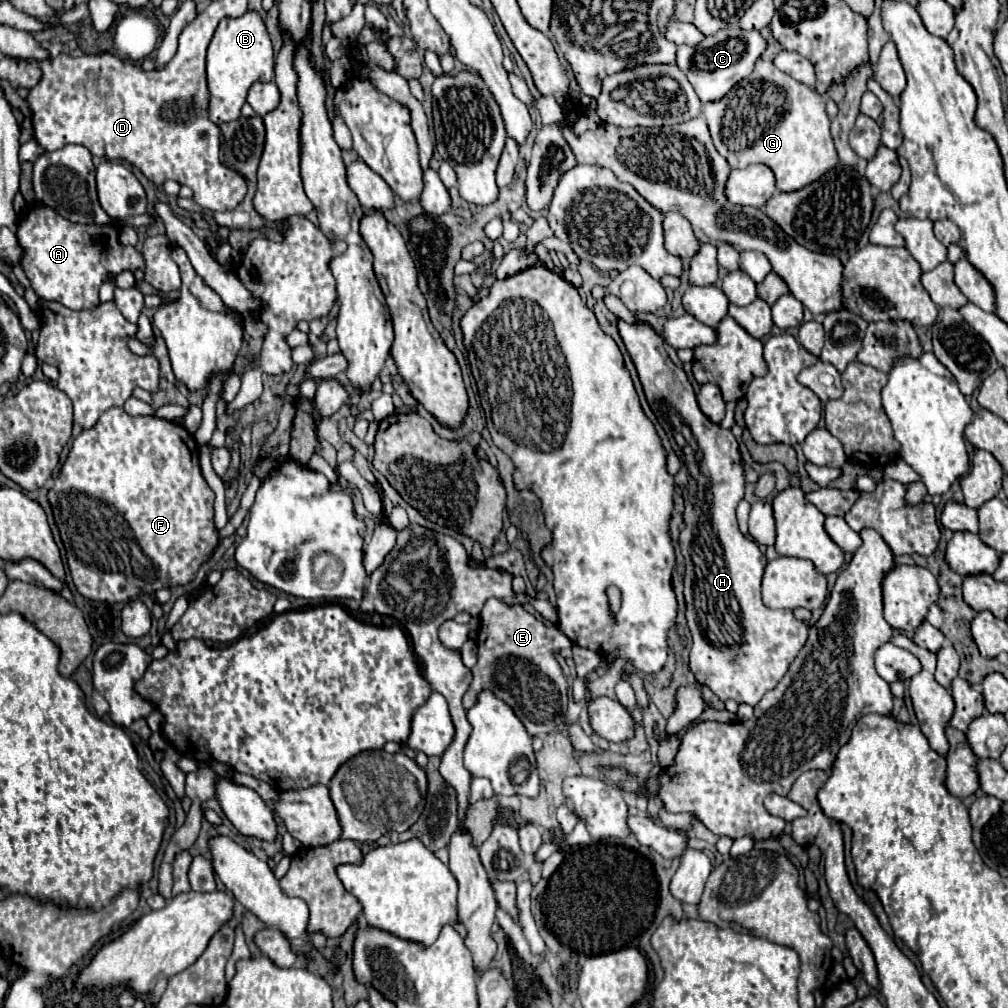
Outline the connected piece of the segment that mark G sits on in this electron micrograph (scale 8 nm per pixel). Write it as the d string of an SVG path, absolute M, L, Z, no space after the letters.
M758 59L750 77L736 83L728 91L728 95L724 95L720 101L704 105L702 113L710 127L716 151L728 161L732 169L742 169L748 167L750 163L762 163L774 171L776 189L792 193L814 183L816 179L820 179L824 173L828 173L838 165L834 141L830 135L830 119L826 115L824 105L826 105L824 97L818 95L814 89L776 69L772 61Z

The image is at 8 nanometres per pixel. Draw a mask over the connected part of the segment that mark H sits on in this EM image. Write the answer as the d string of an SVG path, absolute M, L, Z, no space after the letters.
M618 319L618 333L626 345L626 351L638 371L638 379L642 383L646 401L654 411L658 423L666 431L674 453L678 455L682 469L678 471L676 485L682 487L686 509L684 523L686 527L680 533L680 549L684 555L686 575L684 575L684 597L686 597L686 619L692 631L694 643L690 651L690 669L698 683L706 685L720 701L734 699L736 703L756 705L764 693L774 689L784 677L788 665L800 653L808 637L808 625L798 621L792 609L768 609L760 597L760 581L766 565L766 557L760 553L758 545L740 533L736 523L736 505L744 499L744 471L742 457L738 451L738 441L728 429L714 425L704 417L696 403L694 389L684 373L684 369L676 367L666 349L664 339L652 329L648 321L636 319L636 323L626 323Z

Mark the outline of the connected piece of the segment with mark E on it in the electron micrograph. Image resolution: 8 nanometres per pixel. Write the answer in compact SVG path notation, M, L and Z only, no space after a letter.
M488 599L480 613L480 631L478 631L478 663L472 667L474 679L464 695L464 707L470 709L482 691L490 691L498 699L502 699L508 707L512 707L514 715L524 723L526 731L530 735L542 735L550 733L564 721L564 713L568 707L568 695L566 695L566 679L562 675L562 669L554 657L554 651L562 647L572 647L572 641L564 637L556 627L546 627L540 619L536 619L532 613L528 613L522 605L506 605L500 599Z

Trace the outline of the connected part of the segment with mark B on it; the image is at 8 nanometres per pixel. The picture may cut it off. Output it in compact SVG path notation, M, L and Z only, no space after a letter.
M248 11L238 19L220 21L206 57L208 77L208 117L212 123L222 125L240 117L240 109L246 103L246 93L256 81L272 81L274 77L274 49L264 21L258 13Z

